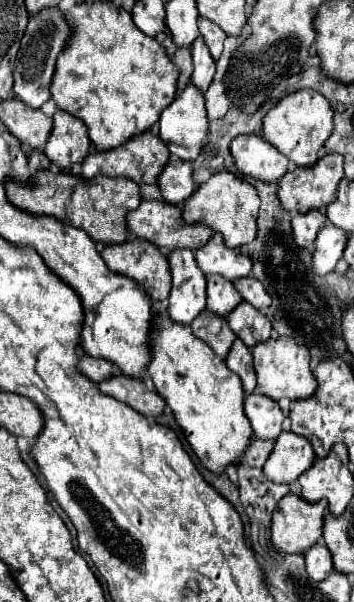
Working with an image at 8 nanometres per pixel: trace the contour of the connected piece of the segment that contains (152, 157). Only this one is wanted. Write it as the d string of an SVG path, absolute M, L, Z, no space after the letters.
M146 131L146 133L138 133L134 137L130 137L124 145L108 149L108 151L92 151L86 155L86 159L82 161L82 177L90 179L96 175L106 175L106 177L128 177L134 183L156 183L158 171L164 169L166 161L170 159L170 151L166 149L164 141L160 141L160 137L156 137L154 133Z

